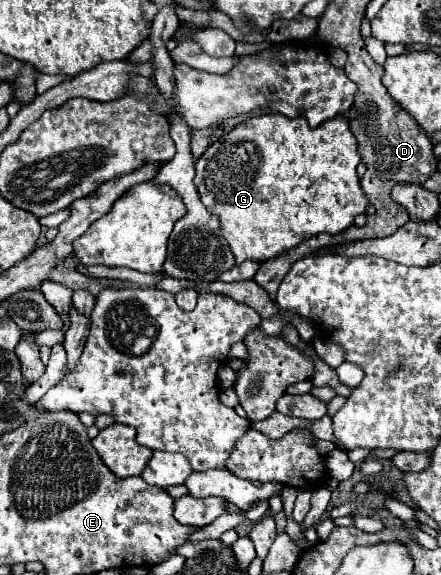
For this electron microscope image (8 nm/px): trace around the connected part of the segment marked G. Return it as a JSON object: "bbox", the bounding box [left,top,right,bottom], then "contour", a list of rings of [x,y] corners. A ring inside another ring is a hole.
{"bbox":[195,113,367,265],"contour":[[[267,113],[243,121],[213,141],[195,163],[195,185],[203,205],[219,217],[221,233],[235,255],[235,263],[241,265],[245,259],[267,261],[277,257],[317,233],[335,235],[351,227],[355,217],[367,209],[367,199],[355,173],[359,161],[357,141],[345,117],[337,115],[311,129],[303,117],[289,119],[279,113]]]}

